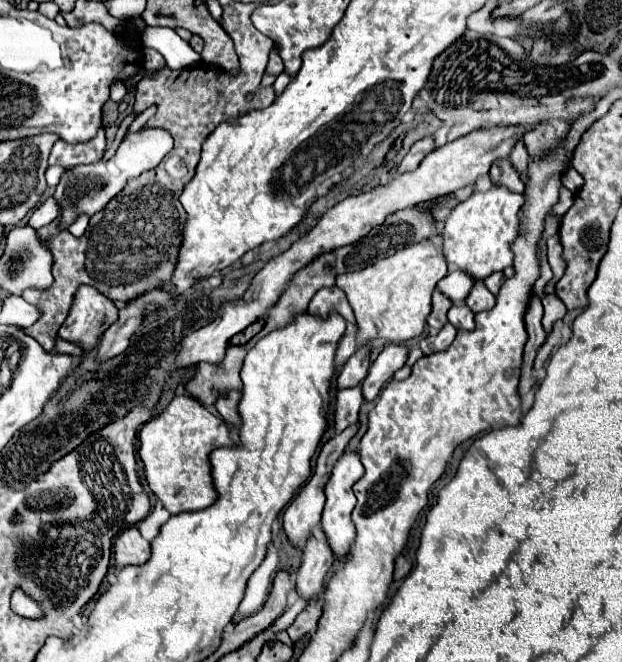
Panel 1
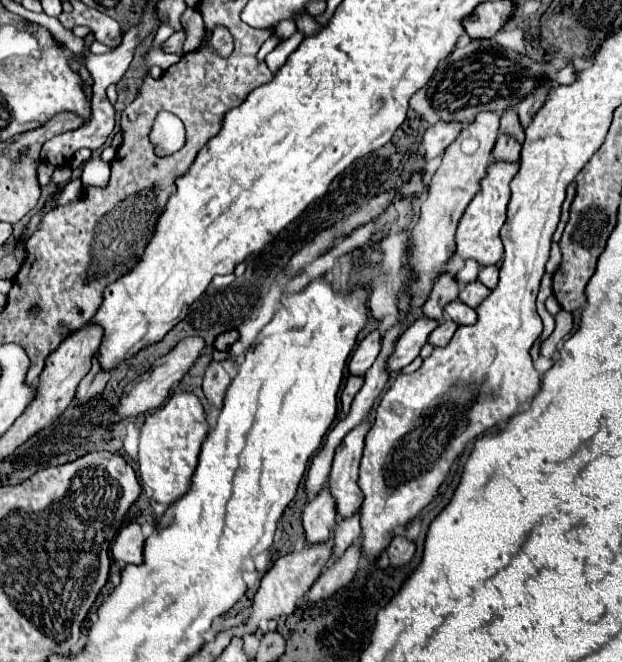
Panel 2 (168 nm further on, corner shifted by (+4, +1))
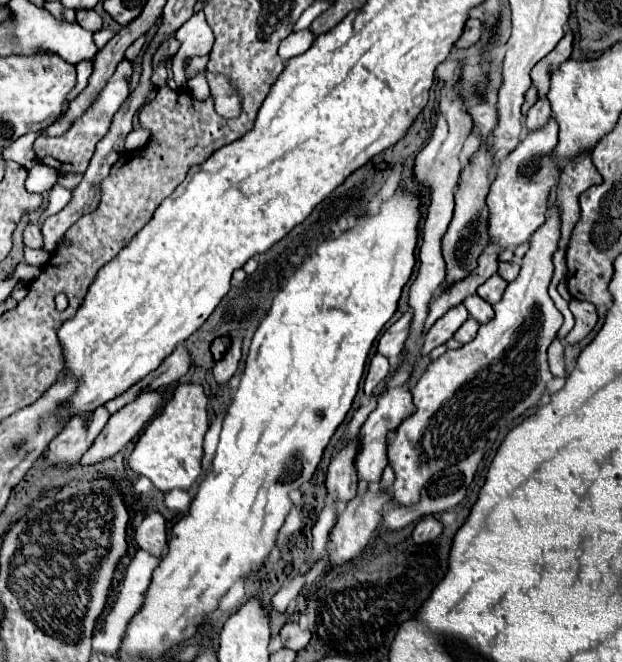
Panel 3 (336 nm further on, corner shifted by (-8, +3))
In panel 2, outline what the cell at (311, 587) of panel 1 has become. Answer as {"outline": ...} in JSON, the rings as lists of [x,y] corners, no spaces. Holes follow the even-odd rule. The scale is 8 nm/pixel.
{"outline":[[[328,488],[304,506],[302,526],[308,544],[322,544],[332,538],[336,526],[336,504]]]}

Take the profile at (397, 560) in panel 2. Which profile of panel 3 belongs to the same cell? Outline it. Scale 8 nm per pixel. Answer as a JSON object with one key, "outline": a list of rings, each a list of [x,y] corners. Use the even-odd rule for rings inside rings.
{"outline":[[[428,516],[428,518],[422,518],[420,522],[418,522],[418,526],[414,528],[414,534],[412,534],[412,538],[414,538],[414,542],[416,544],[424,544],[424,542],[430,542],[430,540],[434,540],[440,532],[442,532],[442,522],[436,518],[436,516]]]}

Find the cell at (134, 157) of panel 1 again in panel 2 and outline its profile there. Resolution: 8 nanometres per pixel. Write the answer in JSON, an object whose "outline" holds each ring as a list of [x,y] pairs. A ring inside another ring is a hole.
{"outline":[[[88,160],[82,168],[82,190],[88,190],[90,186],[98,186],[98,188],[106,188],[108,186],[108,178],[110,178],[110,164],[102,162],[102,160]]]}

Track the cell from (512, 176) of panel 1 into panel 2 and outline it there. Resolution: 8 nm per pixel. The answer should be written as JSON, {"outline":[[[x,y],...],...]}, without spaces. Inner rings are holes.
{"outline":[[[500,134],[496,140],[496,148],[492,150],[492,158],[496,160],[518,160],[520,158],[520,144],[512,138],[512,136],[504,136]]]}

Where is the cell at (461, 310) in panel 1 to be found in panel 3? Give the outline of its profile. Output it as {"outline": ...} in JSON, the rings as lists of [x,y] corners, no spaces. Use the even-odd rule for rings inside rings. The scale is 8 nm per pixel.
{"outline":[[[478,294],[468,296],[468,298],[464,300],[464,306],[468,308],[468,314],[470,314],[472,318],[476,318],[480,324],[486,324],[486,322],[490,322],[490,320],[494,318],[492,306],[490,306],[488,302],[484,302]]]}

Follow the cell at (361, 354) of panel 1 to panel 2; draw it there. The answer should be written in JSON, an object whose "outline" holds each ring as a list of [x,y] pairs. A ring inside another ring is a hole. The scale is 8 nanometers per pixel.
{"outline":[[[370,332],[354,350],[350,362],[348,362],[348,372],[352,376],[364,376],[368,372],[368,368],[374,364],[376,356],[380,352],[380,334],[378,332]]]}

